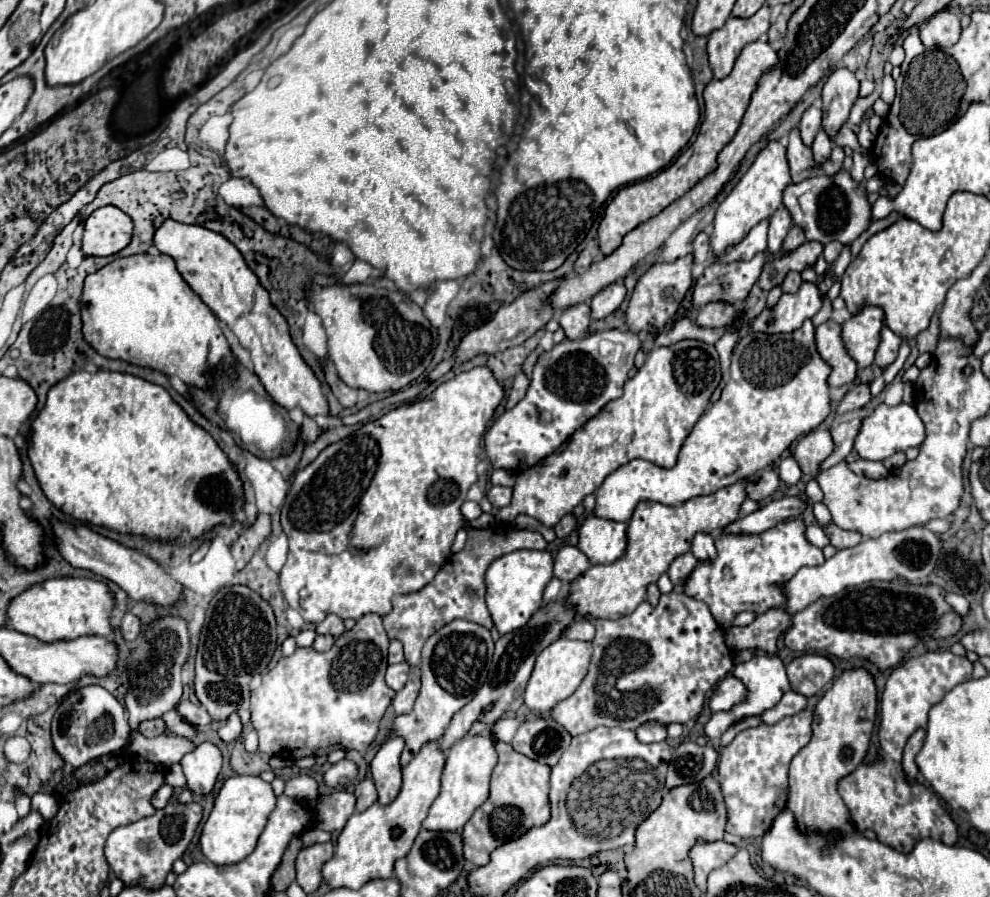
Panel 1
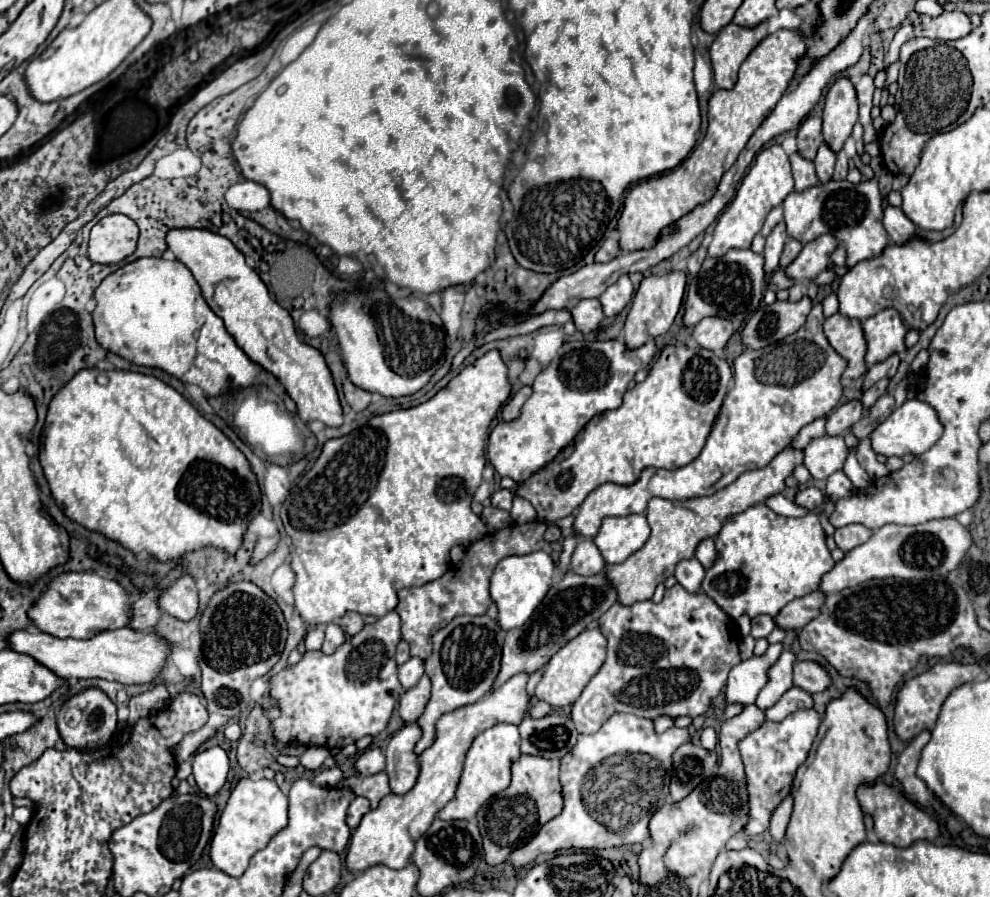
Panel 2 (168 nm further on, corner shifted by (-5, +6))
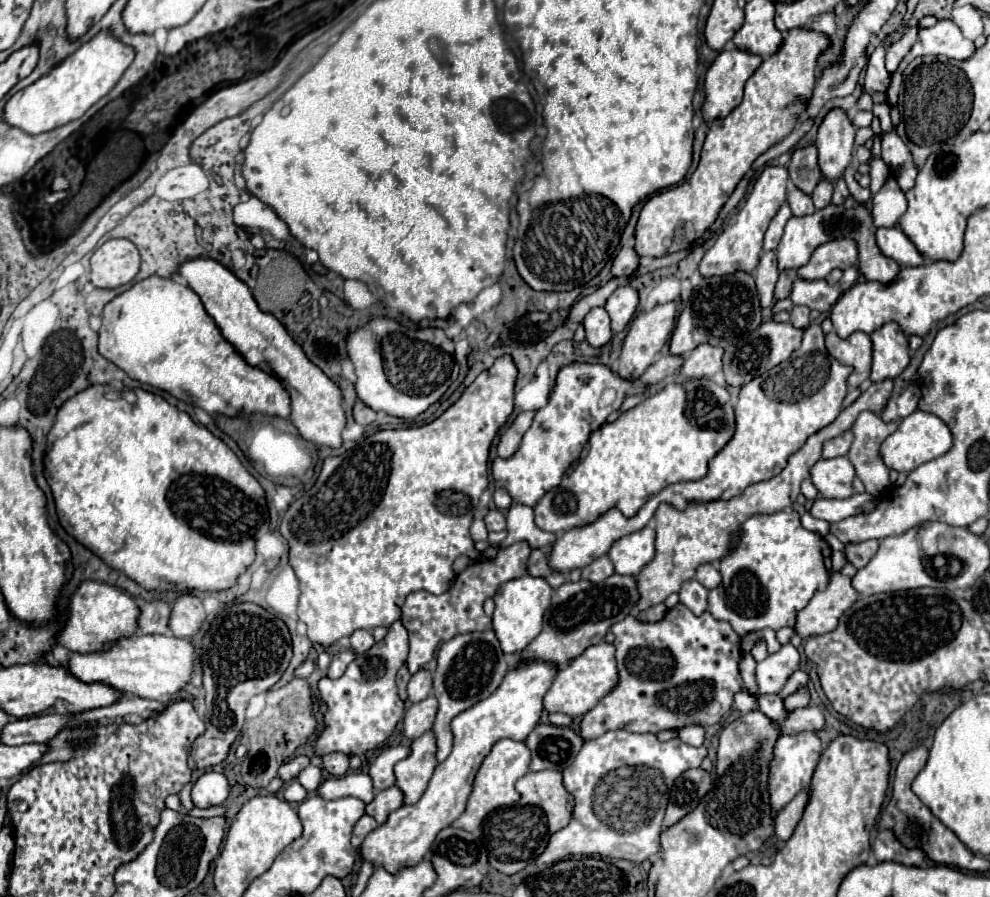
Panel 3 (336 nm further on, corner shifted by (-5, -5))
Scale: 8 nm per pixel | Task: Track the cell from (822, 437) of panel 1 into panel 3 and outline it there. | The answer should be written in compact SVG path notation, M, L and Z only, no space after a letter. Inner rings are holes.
M846 456L824 460L820 458L812 468L812 482L824 498L850 498L854 482L854 466Z

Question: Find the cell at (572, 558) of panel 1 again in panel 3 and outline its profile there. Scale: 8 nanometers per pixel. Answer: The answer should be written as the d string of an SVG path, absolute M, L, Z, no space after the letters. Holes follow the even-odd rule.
M602 556L598 558L596 562L588 564L584 570L582 570L582 578L584 580L590 580L590 582L602 582L604 578L612 576L614 574L614 566L610 562L608 556Z

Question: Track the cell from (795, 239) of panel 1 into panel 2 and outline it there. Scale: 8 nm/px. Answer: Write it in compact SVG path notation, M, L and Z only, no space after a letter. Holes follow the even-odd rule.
M790 237L784 245L784 251L782 251L782 257L780 257L780 267L784 269L788 263L792 263L796 259L796 255L800 253L800 249L802 249L802 243L798 239Z

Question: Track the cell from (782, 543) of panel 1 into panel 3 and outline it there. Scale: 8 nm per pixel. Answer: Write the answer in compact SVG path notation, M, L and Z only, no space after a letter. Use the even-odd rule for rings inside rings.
M776 512L748 518L732 554L720 560L722 584L710 590L708 612L726 620L738 636L764 628L780 630L796 624L796 614L810 602L816 590L824 590L830 578L830 546L826 540L802 528L798 512Z

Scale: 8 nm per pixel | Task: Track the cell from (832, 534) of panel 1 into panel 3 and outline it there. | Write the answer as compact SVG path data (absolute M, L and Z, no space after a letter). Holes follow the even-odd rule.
M866 540L866 542L860 542L860 544L846 544L846 558L850 564L854 564L856 568L864 568L876 554L880 542L878 540Z

